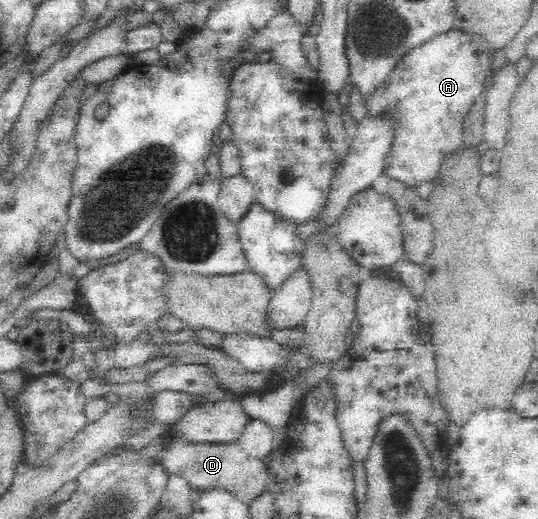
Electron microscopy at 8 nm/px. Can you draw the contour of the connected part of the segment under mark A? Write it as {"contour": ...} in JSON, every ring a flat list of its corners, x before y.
{"contour":[[450,28,402,52,386,80,363,96,366,118,382,117,392,125,393,140,384,158,384,176,413,189,438,176,443,160,460,149,463,120,484,90,491,53,480,34]]}

